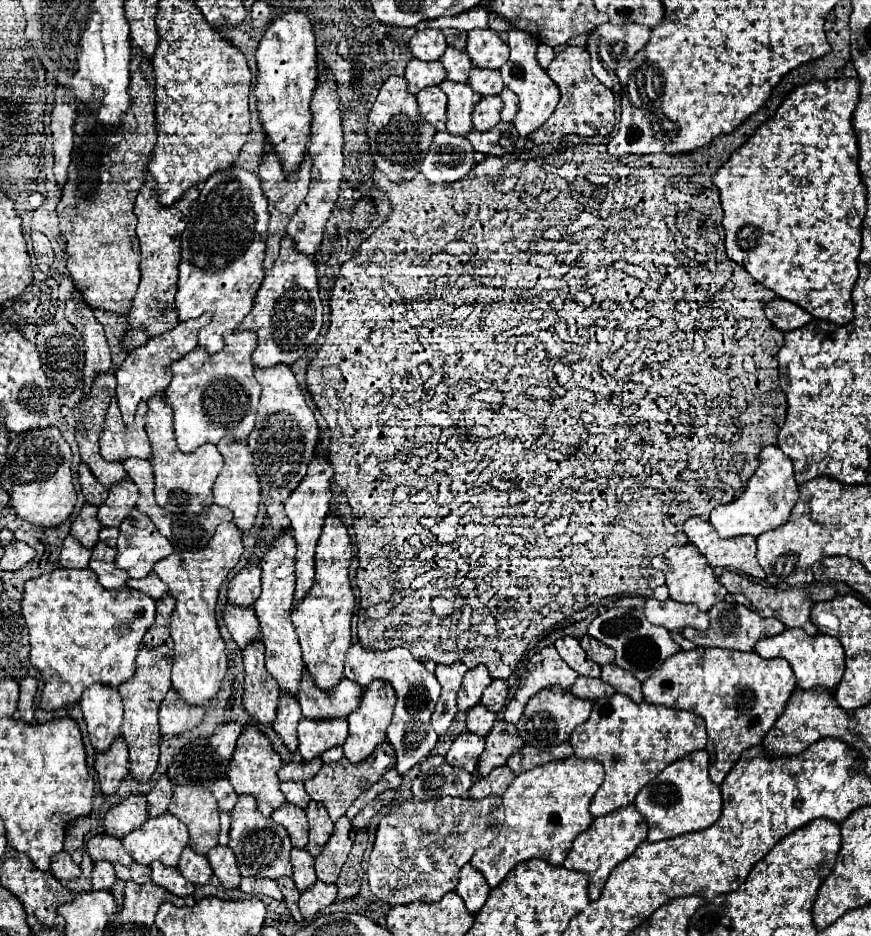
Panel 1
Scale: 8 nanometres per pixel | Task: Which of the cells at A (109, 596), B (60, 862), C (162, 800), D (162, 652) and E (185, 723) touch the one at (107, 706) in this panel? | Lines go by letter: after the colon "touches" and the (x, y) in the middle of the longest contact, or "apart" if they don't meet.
A: touches (97, 683)
B: apart
C: apart
D: touches (122, 711)
E: apart

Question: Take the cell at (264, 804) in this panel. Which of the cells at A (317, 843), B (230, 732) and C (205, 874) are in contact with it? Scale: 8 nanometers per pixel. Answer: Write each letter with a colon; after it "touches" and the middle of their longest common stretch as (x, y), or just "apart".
A: apart
B: touches (235, 744)
C: apart

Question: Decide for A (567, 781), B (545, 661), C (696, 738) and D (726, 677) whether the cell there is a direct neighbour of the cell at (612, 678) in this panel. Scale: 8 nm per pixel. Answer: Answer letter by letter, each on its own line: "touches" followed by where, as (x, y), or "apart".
A: apart
B: apart
C: touches (629, 697)
D: touches (641, 692)

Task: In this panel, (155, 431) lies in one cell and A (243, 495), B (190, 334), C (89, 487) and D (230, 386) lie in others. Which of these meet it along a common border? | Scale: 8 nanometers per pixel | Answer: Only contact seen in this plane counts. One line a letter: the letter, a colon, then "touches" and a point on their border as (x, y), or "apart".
A: touches (218, 473)
B: touches (154, 395)
C: apart
D: touches (174, 430)

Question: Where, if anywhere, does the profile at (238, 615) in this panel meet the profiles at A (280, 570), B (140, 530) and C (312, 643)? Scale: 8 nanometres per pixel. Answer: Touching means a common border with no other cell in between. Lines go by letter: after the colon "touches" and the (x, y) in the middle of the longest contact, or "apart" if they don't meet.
A: touches (258, 620)
B: apart
C: apart

